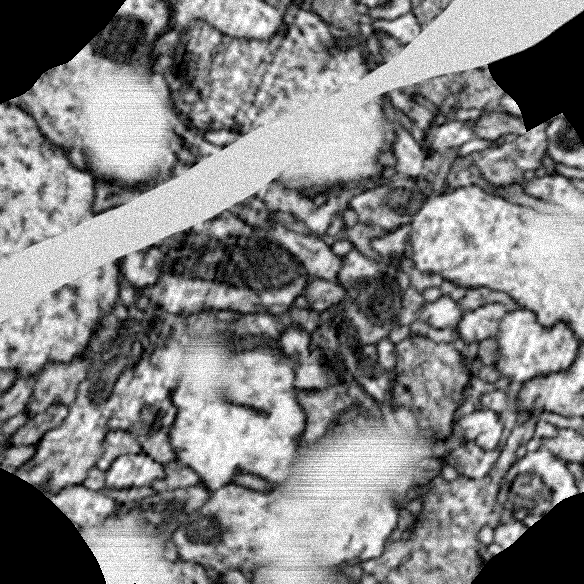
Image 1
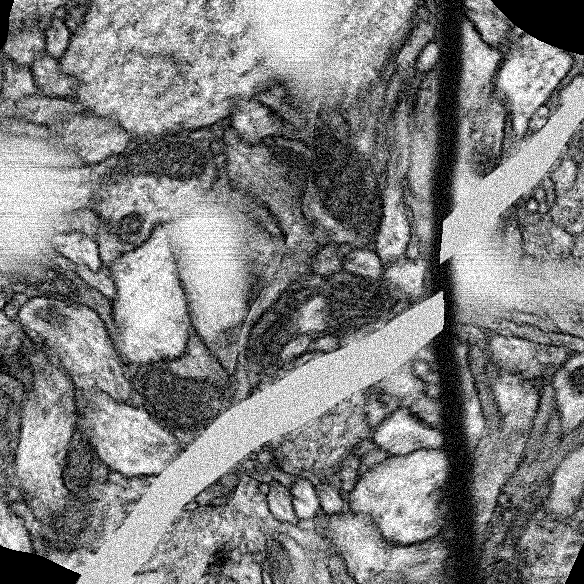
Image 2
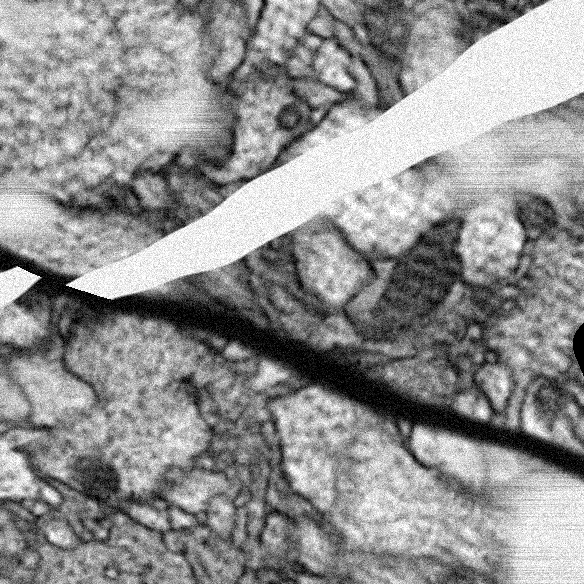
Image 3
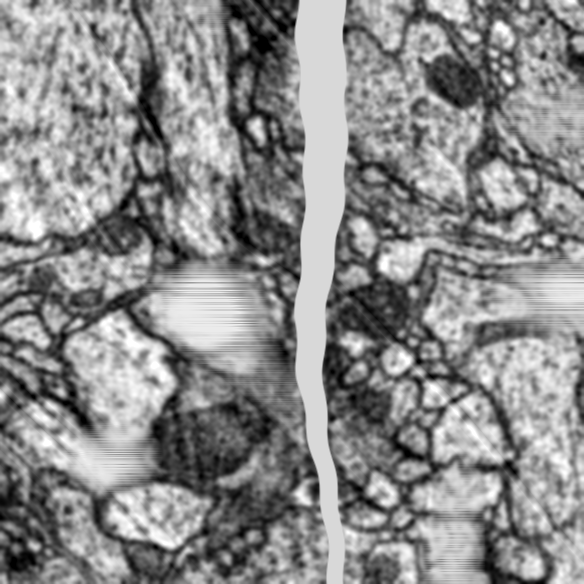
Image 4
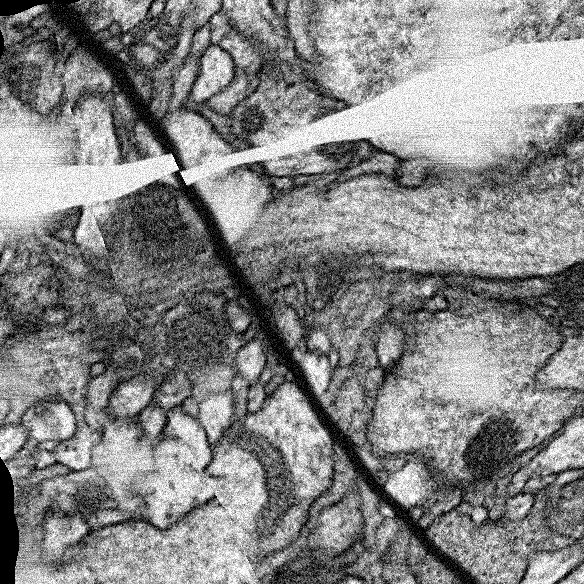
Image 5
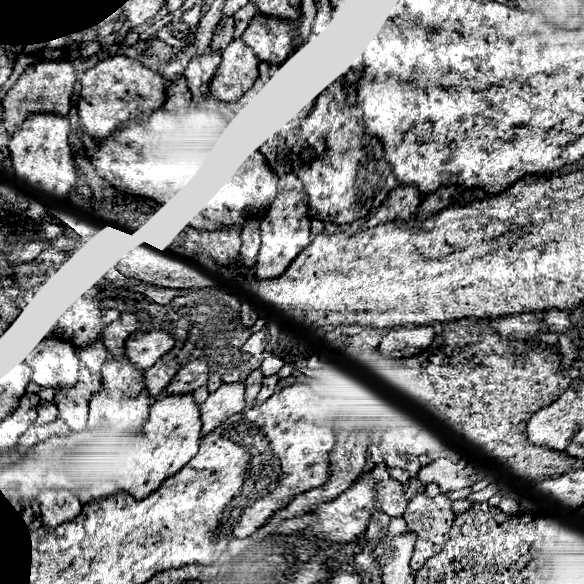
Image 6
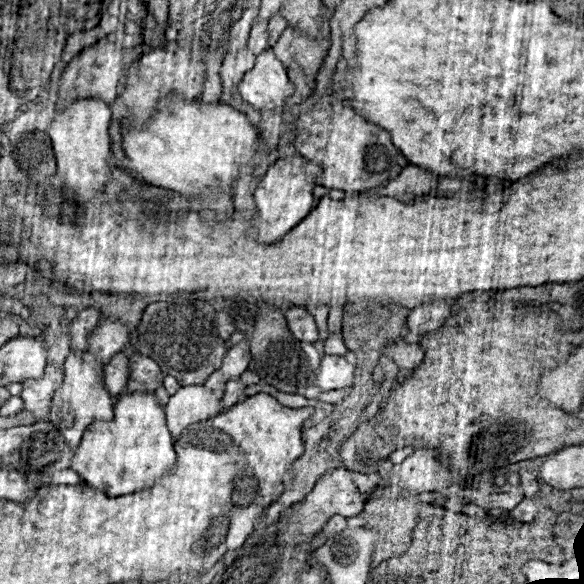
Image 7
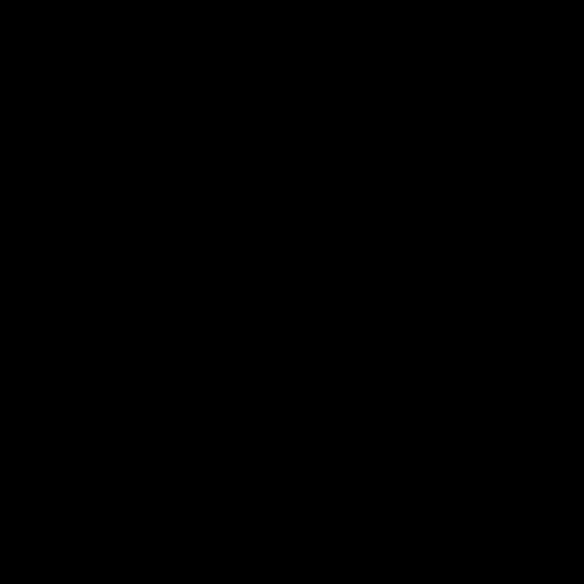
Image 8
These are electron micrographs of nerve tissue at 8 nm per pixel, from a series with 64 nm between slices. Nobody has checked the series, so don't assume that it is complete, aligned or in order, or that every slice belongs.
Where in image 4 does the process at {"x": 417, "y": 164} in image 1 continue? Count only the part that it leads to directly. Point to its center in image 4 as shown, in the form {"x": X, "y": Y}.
{"x": 502, "y": 185}

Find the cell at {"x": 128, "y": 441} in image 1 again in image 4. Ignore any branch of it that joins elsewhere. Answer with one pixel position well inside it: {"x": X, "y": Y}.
{"x": 24, "y": 302}

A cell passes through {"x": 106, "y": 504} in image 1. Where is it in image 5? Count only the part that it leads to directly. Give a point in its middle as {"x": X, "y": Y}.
{"x": 210, "y": 0}

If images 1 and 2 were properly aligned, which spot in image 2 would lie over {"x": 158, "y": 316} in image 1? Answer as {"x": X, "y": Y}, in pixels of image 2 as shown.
{"x": 216, "y": 163}

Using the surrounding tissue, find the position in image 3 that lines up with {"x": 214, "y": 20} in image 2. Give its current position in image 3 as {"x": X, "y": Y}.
{"x": 68, "y": 123}

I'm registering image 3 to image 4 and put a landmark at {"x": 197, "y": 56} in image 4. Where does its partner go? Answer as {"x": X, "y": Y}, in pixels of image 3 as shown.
{"x": 71, "y": 258}

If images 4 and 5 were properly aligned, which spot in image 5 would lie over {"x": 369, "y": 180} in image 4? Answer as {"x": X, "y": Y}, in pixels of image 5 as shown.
{"x": 380, "y": 345}

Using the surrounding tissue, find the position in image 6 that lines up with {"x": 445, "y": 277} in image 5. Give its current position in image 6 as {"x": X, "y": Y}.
{"x": 449, "y": 322}

